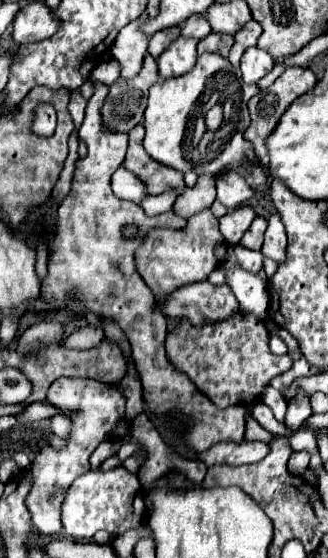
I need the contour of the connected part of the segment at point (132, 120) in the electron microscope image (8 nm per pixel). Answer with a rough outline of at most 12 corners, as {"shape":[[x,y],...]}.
{"shape":[[147,53],[137,77],[115,81],[103,119],[115,131],[141,123],[157,63]]}

